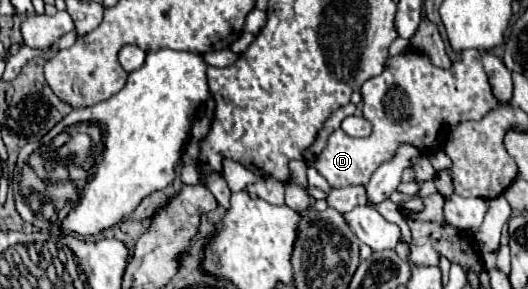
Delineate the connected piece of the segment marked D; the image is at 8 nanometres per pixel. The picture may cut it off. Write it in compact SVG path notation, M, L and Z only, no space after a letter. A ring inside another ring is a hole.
M411 49L389 57L379 77L367 79L361 85L363 117L371 121L373 131L369 137L347 137L337 129L327 147L315 157L317 171L329 181L331 187L341 189L349 185L367 185L375 169L383 161L395 157L399 145L419 145L423 153L437 153L447 141L447 133L459 125L459 121L479 121L485 113L497 107L497 99L491 93L489 77L483 71L481 55L477 49L467 49L461 59L453 61L449 69L435 67L429 55ZM433 115L433 123L429 117Z

